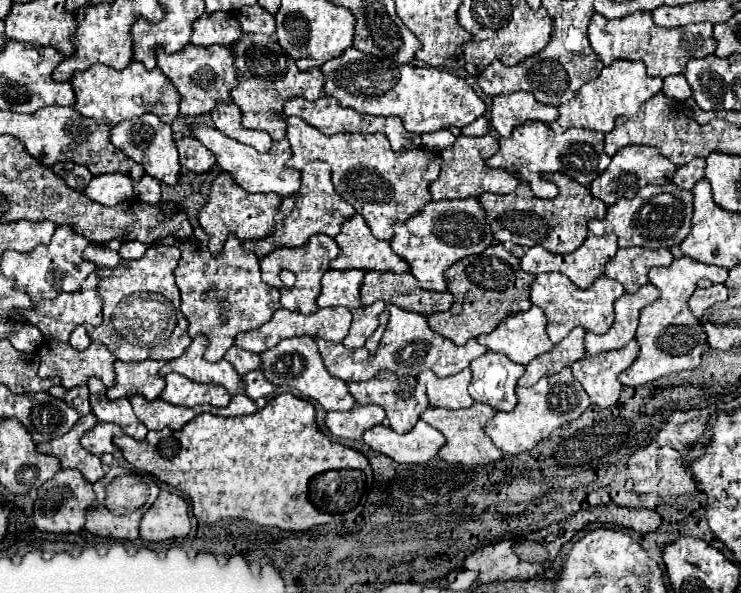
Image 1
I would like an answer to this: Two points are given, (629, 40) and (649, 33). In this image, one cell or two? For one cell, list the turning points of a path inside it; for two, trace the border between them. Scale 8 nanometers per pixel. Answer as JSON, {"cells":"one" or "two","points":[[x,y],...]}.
{"cells":"one","points":[[639,37]]}

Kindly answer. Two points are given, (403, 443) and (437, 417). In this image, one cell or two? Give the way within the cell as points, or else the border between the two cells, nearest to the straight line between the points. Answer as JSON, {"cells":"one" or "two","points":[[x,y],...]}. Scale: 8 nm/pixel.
{"cells":"two","points":[[420,419],[423,419],[427,424],[436,428],[445,436],[446,442],[439,450],[438,457]]}

